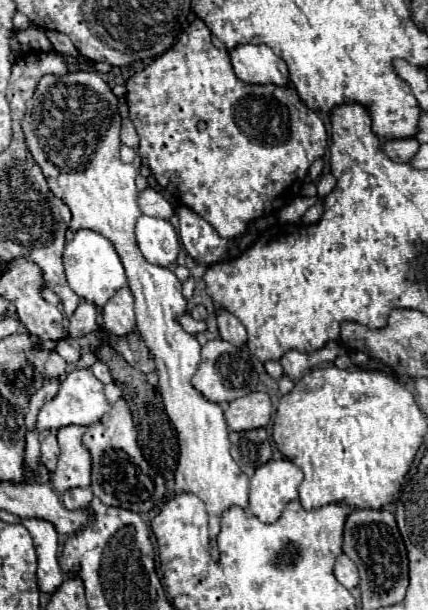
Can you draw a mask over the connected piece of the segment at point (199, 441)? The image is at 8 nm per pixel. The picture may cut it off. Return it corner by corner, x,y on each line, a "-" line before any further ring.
93,70
69,72
63,76
47,74
39,80
33,98
27,100
21,128
33,160
39,164
43,176
47,178
49,190
57,198
61,198
73,214
69,228
73,232
81,228
95,230
109,238
117,248
117,254
127,272
129,288
135,296
137,332
155,356
163,406
177,430
181,454
175,470
175,494
191,492
205,502
209,514
211,550
215,552
215,560
219,560
217,534
221,516
233,506
249,506
249,478
231,458
229,430
223,420
221,406
205,400
191,386
191,376
195,374
201,360
201,346
193,334
187,334
175,322
177,316
185,314
187,306
185,298
181,296
181,282
171,270
149,264
135,242
133,230
137,218
141,216
135,188
139,170
137,166
123,164
119,160
119,100
115,98
107,82

